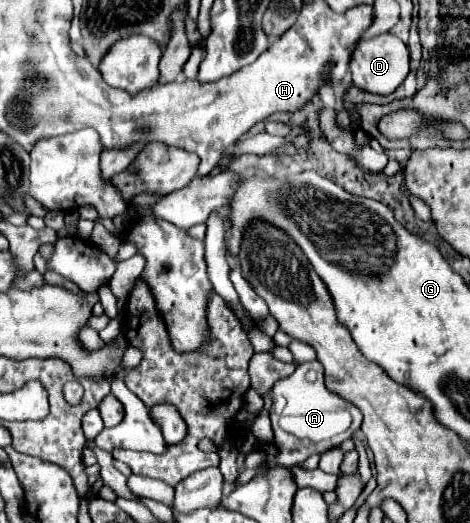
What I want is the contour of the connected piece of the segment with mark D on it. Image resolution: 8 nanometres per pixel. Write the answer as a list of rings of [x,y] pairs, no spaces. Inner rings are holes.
[[[381,34],[375,38],[363,38],[353,50],[351,56],[351,76],[353,84],[365,92],[389,96],[395,92],[409,74],[409,50],[407,46],[393,34]]]

